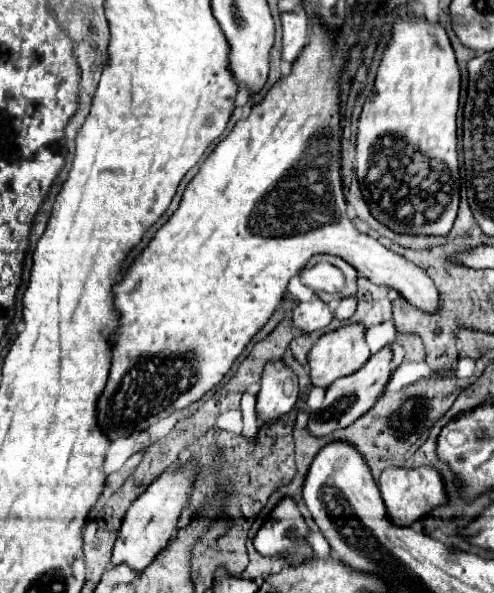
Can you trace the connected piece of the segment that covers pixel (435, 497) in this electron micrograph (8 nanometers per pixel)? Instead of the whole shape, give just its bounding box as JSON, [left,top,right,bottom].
[378,466,448,526]

